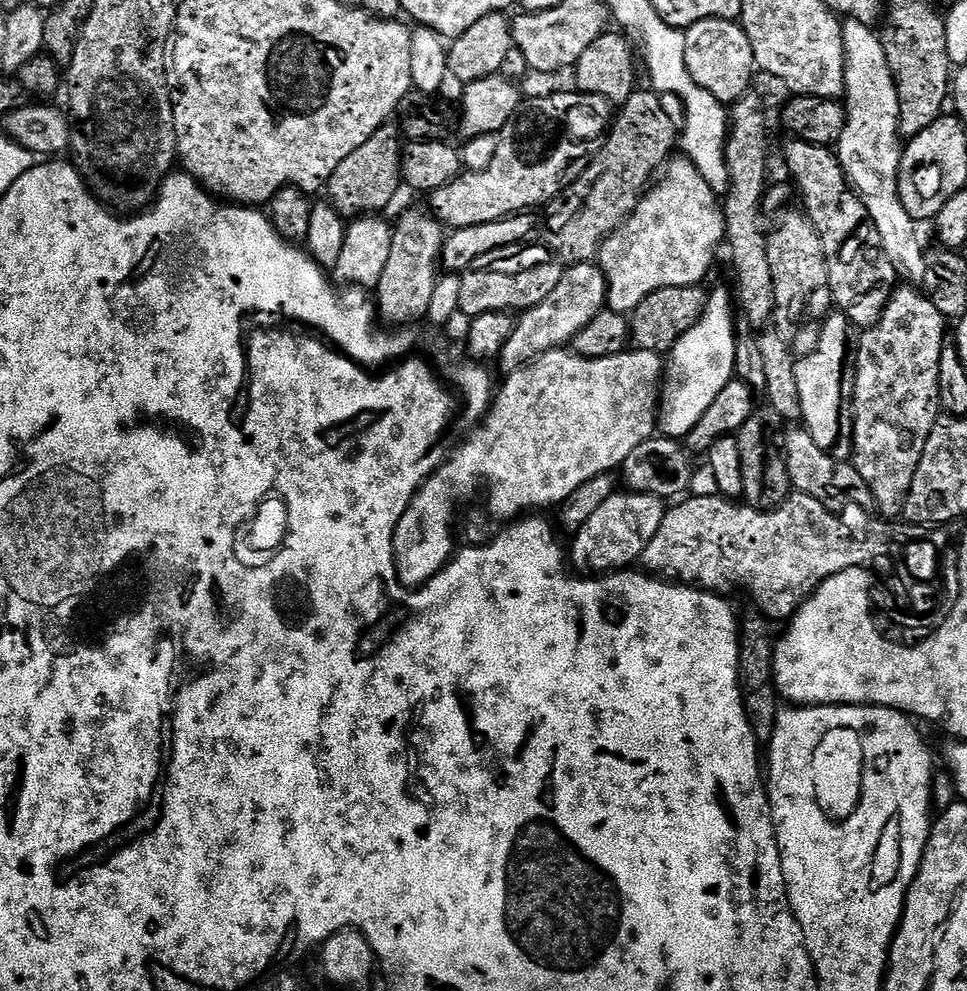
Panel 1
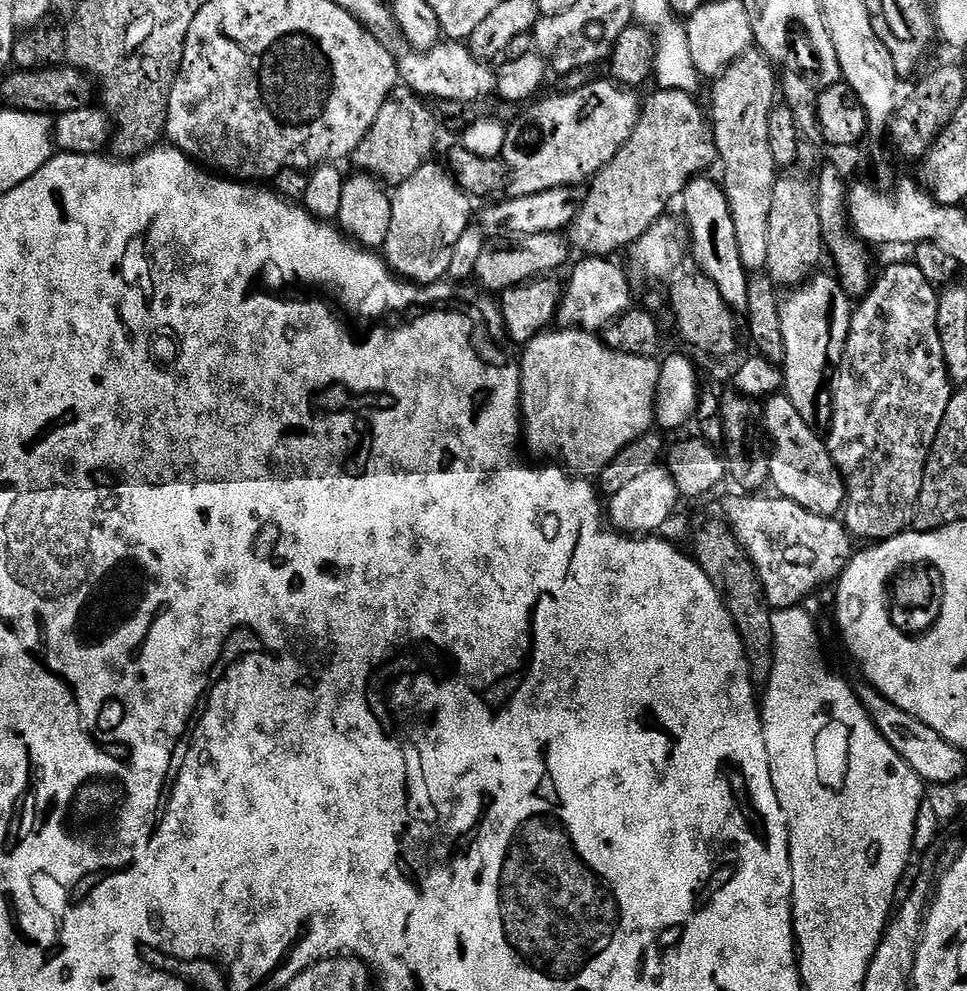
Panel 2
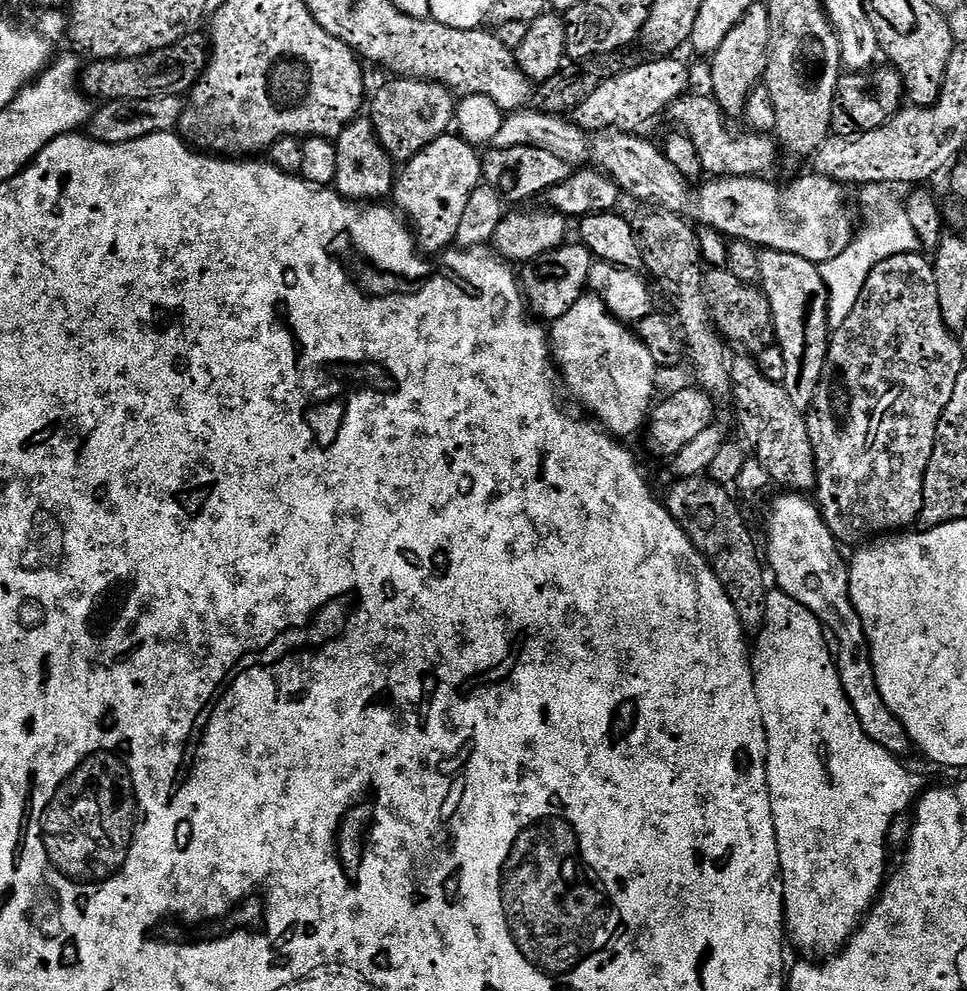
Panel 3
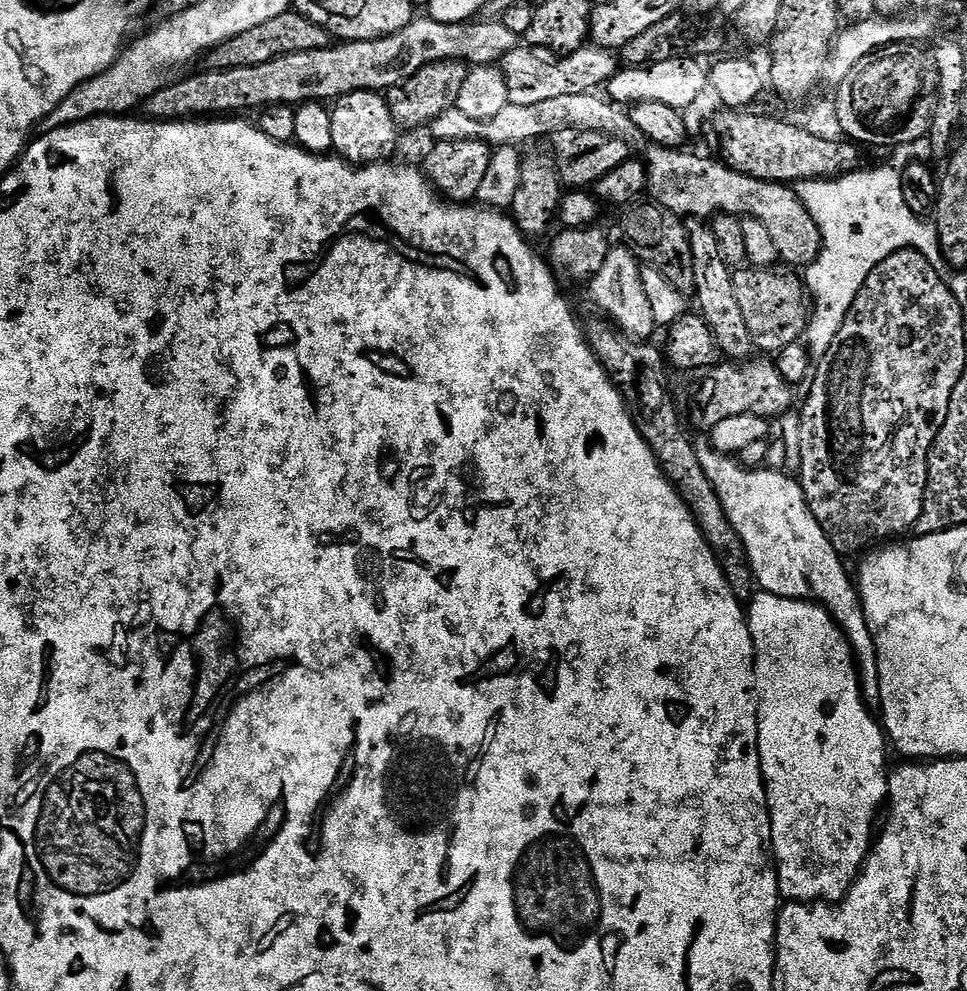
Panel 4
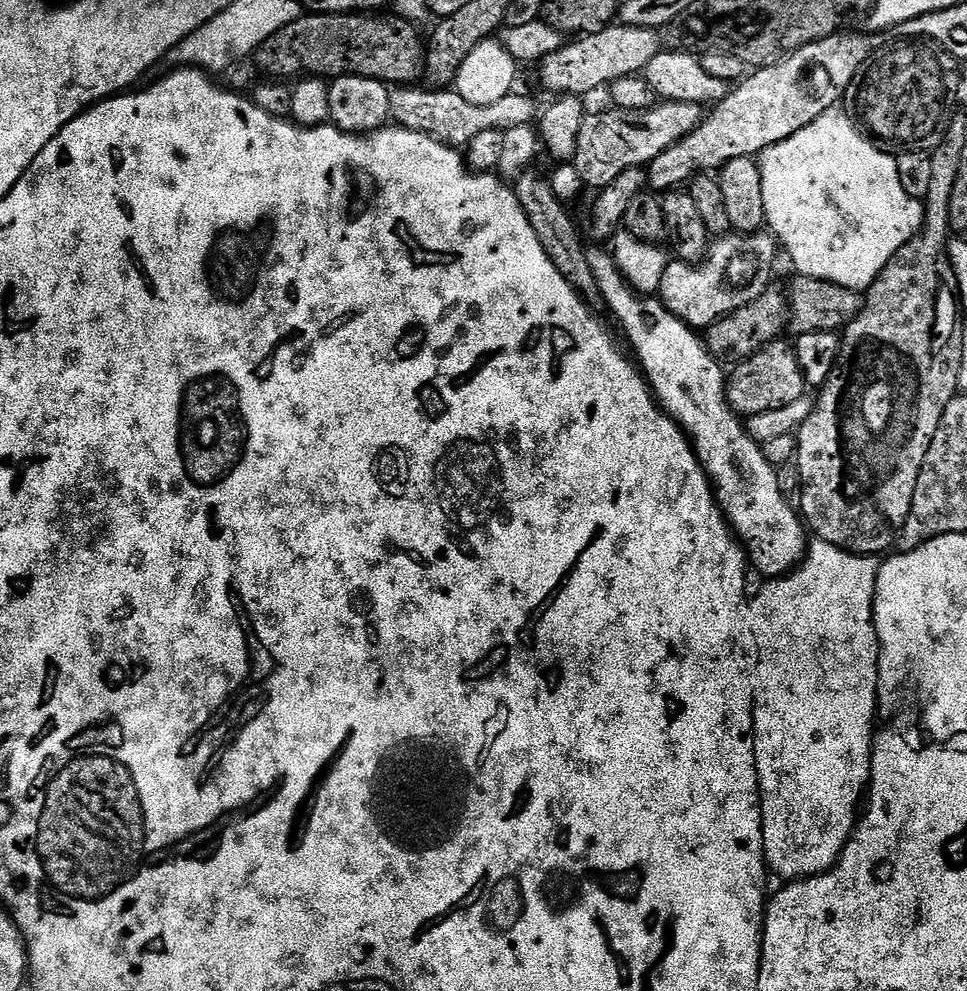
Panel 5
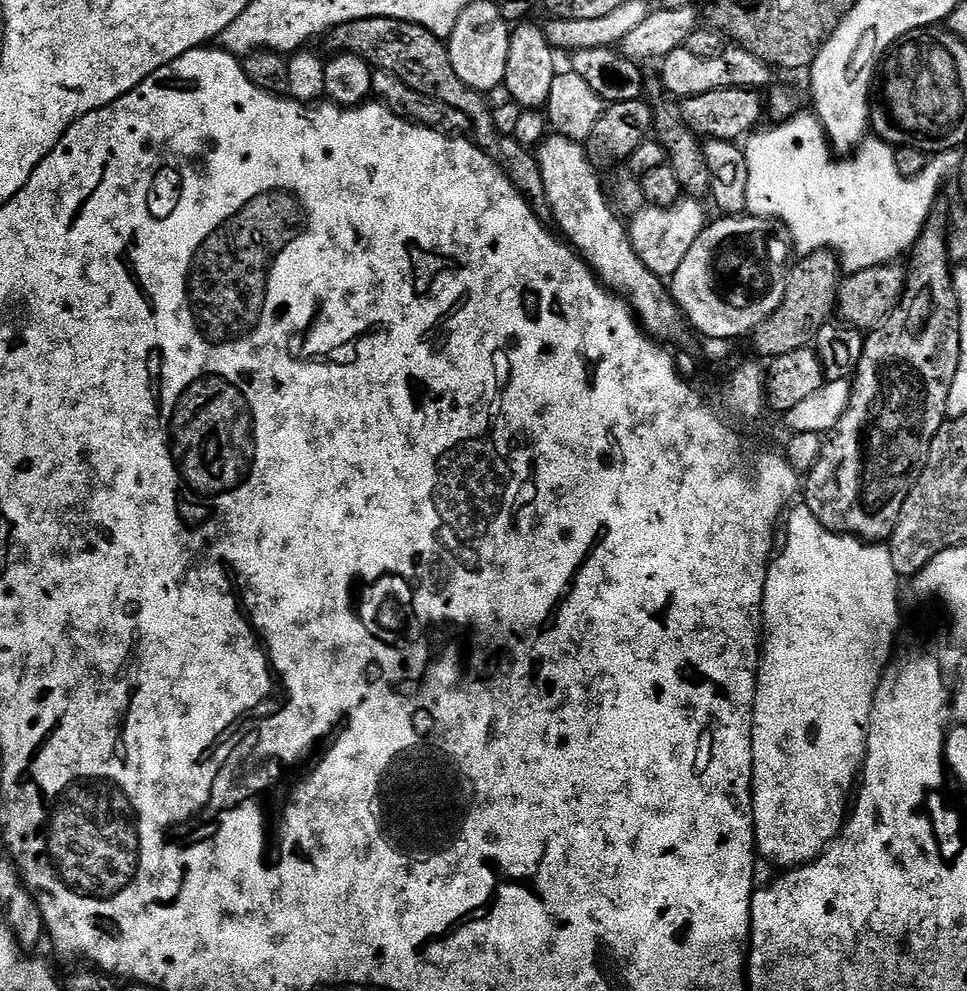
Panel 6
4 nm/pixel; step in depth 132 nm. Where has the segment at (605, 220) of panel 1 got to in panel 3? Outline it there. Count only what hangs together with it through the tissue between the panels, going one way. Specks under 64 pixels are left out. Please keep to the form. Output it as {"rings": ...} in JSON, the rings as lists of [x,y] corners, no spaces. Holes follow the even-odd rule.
{"rings":[[[685,94],[679,100],[672,103],[670,116],[677,120],[679,127],[687,132],[688,137],[694,142],[694,146],[698,146],[698,154],[702,158],[702,166],[705,173],[712,178],[727,178],[729,176],[754,176],[757,178],[768,174],[772,168],[772,163],[776,160],[776,148],[778,152],[778,144],[771,135],[761,134],[751,130],[743,130],[736,136],[736,140],[732,137],[732,132],[728,129],[730,124],[729,117],[725,116],[724,111],[716,105],[711,95],[692,96],[693,94]]]}

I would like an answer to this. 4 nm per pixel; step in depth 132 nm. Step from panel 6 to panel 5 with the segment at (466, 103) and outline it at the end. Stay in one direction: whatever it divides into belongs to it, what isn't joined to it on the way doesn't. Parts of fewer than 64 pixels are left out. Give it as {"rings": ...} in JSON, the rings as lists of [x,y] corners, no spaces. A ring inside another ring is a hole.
{"rings":[[[317,12],[301,14],[297,20],[282,26],[276,34],[270,34],[266,42],[256,48],[254,61],[265,72],[268,78],[299,77],[301,74],[311,74],[316,78],[335,78],[337,76],[356,75],[368,79],[381,80],[388,86],[412,86],[416,79],[424,76],[425,41],[420,40],[416,33],[417,25],[411,20],[405,20],[399,14],[380,16],[384,14],[361,14],[358,12]],[[527,170],[515,177],[514,191],[534,234],[538,234],[538,242],[542,242],[542,250],[546,250],[546,258],[554,262],[558,274],[566,278],[566,282],[579,294],[584,303],[589,306],[596,306],[601,303],[598,282],[594,278],[594,270],[590,270],[590,258],[588,248],[572,221],[569,209],[555,197],[549,181],[536,173],[536,170]]]}

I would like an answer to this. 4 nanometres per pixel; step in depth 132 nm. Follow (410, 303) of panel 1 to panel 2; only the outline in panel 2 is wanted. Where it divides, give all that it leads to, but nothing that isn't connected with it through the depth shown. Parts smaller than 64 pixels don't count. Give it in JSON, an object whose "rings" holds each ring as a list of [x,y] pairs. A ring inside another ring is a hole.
{"rings":[[[435,162],[422,165],[406,178],[406,182],[395,185],[391,197],[390,229],[382,249],[385,263],[395,275],[418,286],[431,286],[443,281],[450,268],[454,247],[472,222],[470,216],[473,217],[474,208],[472,212],[471,197],[457,186],[456,179],[443,163]]]}

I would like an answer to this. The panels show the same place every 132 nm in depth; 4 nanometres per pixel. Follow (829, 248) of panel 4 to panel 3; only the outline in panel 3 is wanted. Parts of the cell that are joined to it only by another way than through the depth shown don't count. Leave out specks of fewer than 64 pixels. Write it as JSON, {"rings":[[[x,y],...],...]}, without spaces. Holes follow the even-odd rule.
{"rings":[[[868,190],[864,196],[864,204],[868,207],[868,221],[864,224],[864,229],[857,231],[853,235],[850,246],[838,254],[830,262],[819,265],[822,278],[826,282],[828,291],[828,323],[833,329],[842,326],[846,318],[858,306],[858,298],[866,286],[866,278],[878,266],[878,262],[886,262],[886,258],[895,256],[906,256],[916,254],[921,251],[919,240],[914,234],[913,226],[910,226],[910,218],[907,217],[905,205],[899,200],[891,200],[888,196],[883,196],[883,191]]]}

